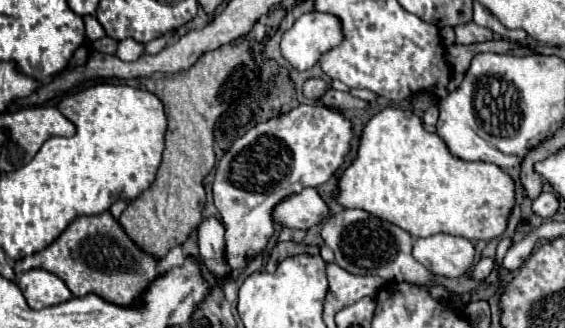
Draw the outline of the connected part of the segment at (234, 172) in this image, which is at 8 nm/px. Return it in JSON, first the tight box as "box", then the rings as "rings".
{"box":[214,105,352,275],"rings":[[[300,105],[292,109],[288,115],[254,125],[246,135],[234,141],[232,149],[224,153],[224,157],[220,159],[214,179],[214,203],[226,223],[226,255],[230,267],[234,269],[234,275],[238,275],[240,269],[246,267],[246,257],[256,255],[266,247],[270,235],[274,233],[274,205],[292,193],[300,193],[306,187],[318,187],[326,183],[348,155],[350,139],[352,123],[344,119],[340,113],[320,105]]]}

